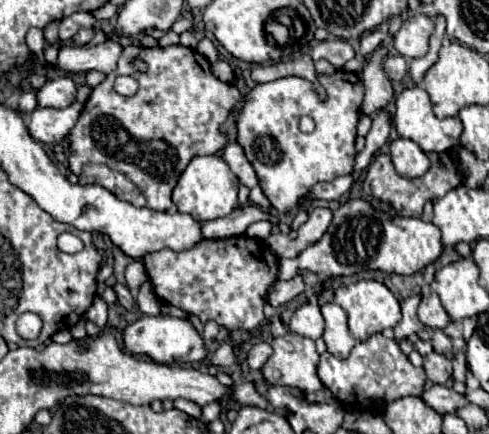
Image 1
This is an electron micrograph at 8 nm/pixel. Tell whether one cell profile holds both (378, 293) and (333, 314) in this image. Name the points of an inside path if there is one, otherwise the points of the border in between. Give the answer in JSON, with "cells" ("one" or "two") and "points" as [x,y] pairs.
{"cells":"two","points":[[333,301],[336,304],[339,304],[346,311],[347,323],[350,332],[352,333],[352,336],[356,338],[357,341]]}

